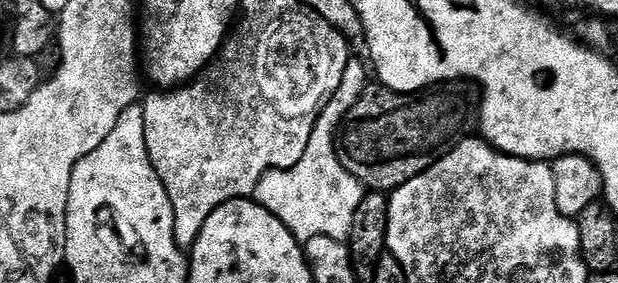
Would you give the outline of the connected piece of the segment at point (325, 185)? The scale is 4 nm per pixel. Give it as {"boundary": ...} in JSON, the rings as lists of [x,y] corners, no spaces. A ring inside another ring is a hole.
{"boundary":[[[352,58],[347,63],[345,78],[337,94],[327,101],[315,129],[309,138],[309,146],[301,158],[291,168],[266,172],[257,186],[254,199],[269,214],[273,214],[301,242],[313,238],[331,238],[346,241],[355,229],[363,207],[365,189],[345,166],[341,166],[337,151],[337,133],[347,111],[359,100],[363,89],[368,87],[367,72],[359,58]]]}

